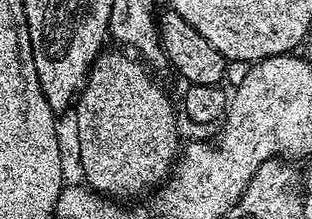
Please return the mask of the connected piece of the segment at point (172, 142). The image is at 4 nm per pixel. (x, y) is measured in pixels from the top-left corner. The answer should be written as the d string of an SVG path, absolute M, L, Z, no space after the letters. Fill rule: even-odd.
M104 49L96 58L91 71L87 73L87 82L73 103L75 138L79 141L79 166L83 169L84 178L82 181L105 198L131 200L127 198L150 195L170 174L181 149L180 119L177 117L176 103L174 106L170 96L155 83L154 76L147 71L150 69L134 53L114 49Z

